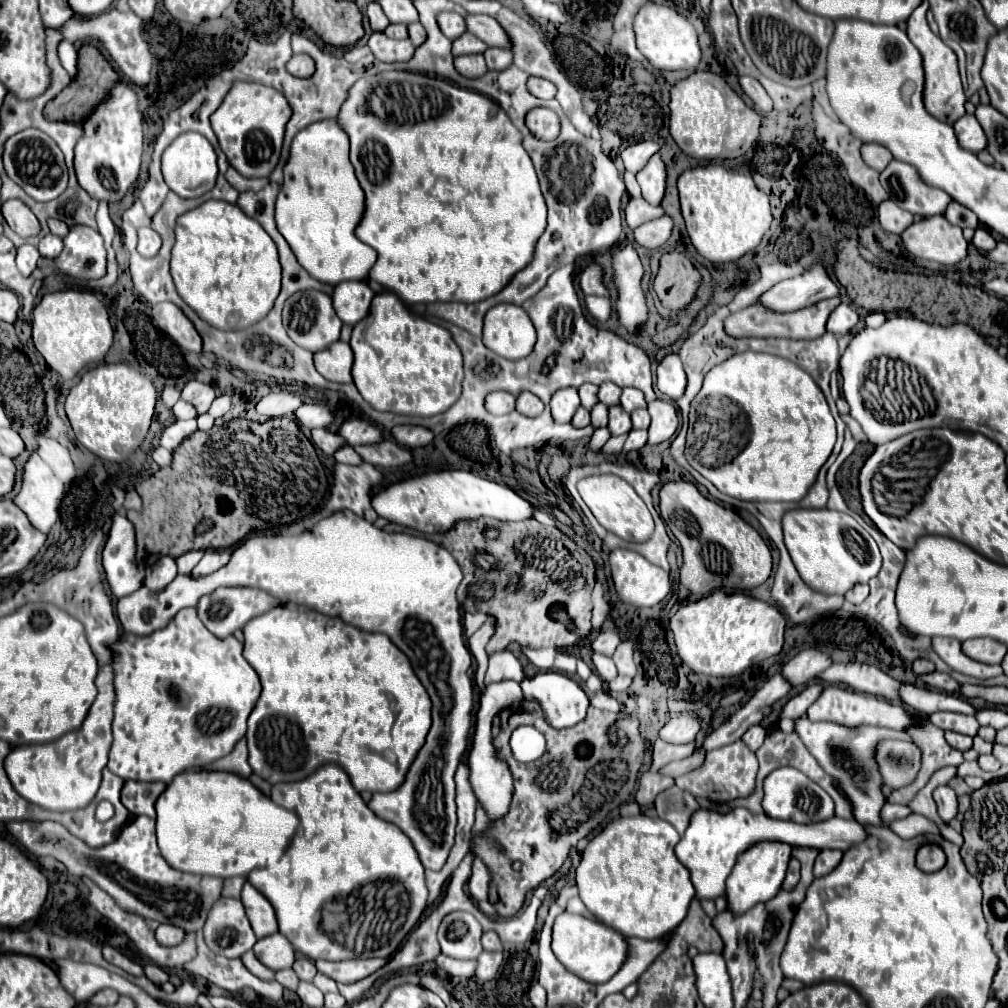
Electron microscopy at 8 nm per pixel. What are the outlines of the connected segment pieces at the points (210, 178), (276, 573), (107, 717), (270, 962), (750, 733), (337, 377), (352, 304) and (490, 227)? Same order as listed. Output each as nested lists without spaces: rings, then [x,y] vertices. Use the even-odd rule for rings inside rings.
[[[184,133],[180,135],[162,155],[162,173],[166,179],[166,185],[184,199],[202,197],[208,193],[218,177],[218,165],[216,165],[216,153],[212,145],[206,141],[206,137],[198,133]]]
[[[344,509],[326,519],[322,519],[314,529],[304,531],[292,537],[276,537],[276,535],[254,535],[246,539],[240,547],[234,549],[230,565],[222,567],[218,573],[202,579],[194,579],[192,575],[178,575],[164,591],[150,597],[146,587],[132,593],[132,597],[124,597],[118,601],[118,619],[122,625],[122,633],[146,637],[158,629],[164,629],[168,621],[184,607],[194,607],[198,599],[216,587],[258,587],[272,597],[280,599],[282,603],[292,601],[306,605],[322,615],[338,617],[348,625],[354,625],[362,631],[370,633],[386,633],[390,641],[410,659],[414,673],[426,687],[432,699],[432,729],[426,737],[426,743],[418,757],[414,759],[406,781],[392,793],[376,793],[368,807],[384,821],[394,823],[400,827],[412,841],[424,869],[440,871],[450,855],[450,849],[455,842],[456,835],[456,787],[454,787],[454,773],[460,763],[462,753],[468,745],[468,731],[472,723],[472,679],[468,675],[468,667],[472,663],[472,655],[464,641],[464,627],[460,619],[460,605],[456,601],[456,589],[462,581],[462,571],[456,559],[434,541],[424,537],[408,535],[408,533],[386,533],[376,525],[368,523],[366,519],[358,517],[356,513]],[[426,771],[434,781],[440,783],[442,793],[430,797],[428,817],[422,817],[416,811],[418,805],[418,789],[424,781]]]
[[[114,657],[100,667],[96,677],[98,695],[90,707],[80,729],[46,745],[20,745],[14,747],[6,761],[6,775],[18,795],[26,801],[48,811],[76,811],[86,807],[102,781],[102,769],[108,765],[112,747],[112,719],[114,719]]]
[[[282,933],[258,939],[254,945],[254,955],[262,965],[266,965],[272,971],[290,969],[294,963],[294,949]]]
[[[752,725],[752,727],[742,735],[742,741],[744,741],[752,751],[756,751],[756,749],[764,743],[764,739],[766,739],[766,731],[764,731],[760,725]]]
[[[344,341],[332,343],[328,349],[314,353],[314,365],[318,373],[334,383],[352,383],[352,349]]]
[[[342,281],[334,287],[334,309],[346,325],[356,325],[368,315],[374,291],[366,281]]]
[[[392,71],[392,73],[382,73],[382,75],[368,77],[368,79],[360,79],[360,81],[350,89],[350,97],[344,101],[344,105],[342,105],[340,113],[338,113],[338,121],[340,121],[340,125],[346,129],[348,137],[350,137],[350,155],[352,155],[350,161],[352,161],[352,165],[354,165],[354,169],[356,169],[356,177],[358,177],[358,181],[360,181],[364,193],[366,193],[366,209],[364,209],[364,215],[362,215],[358,227],[356,227],[356,237],[358,237],[362,243],[370,245],[372,249],[376,249],[376,253],[378,253],[378,261],[376,261],[374,267],[370,269],[370,279],[374,279],[376,283],[380,283],[380,285],[384,285],[386,289],[394,291],[394,293],[396,293],[402,301],[406,301],[406,303],[434,303],[434,301],[452,301],[452,299],[458,301],[458,303],[480,303],[480,301],[484,301],[486,297],[492,297],[494,293],[502,291],[502,289],[510,283],[510,279],[512,279],[520,269],[524,269],[528,263],[532,263],[538,237],[544,233],[546,223],[548,223],[548,221],[546,221],[548,207],[546,207],[544,195],[542,195],[542,191],[540,191],[540,183],[538,183],[538,177],[536,177],[532,159],[528,157],[526,149],[522,147],[522,135],[520,135],[520,131],[512,125],[512,121],[506,117],[506,113],[504,113],[494,101],[490,101],[486,95],[480,95],[480,93],[476,93],[476,91],[468,91],[468,89],[456,87],[454,83],[450,83],[450,81],[446,81],[446,79],[440,79],[440,77],[432,77],[432,75],[424,75],[424,73],[410,73],[410,71]],[[380,85],[396,85],[396,99],[394,99],[394,95],[390,95],[392,99],[386,99],[386,119],[380,119],[378,115],[374,115],[374,113],[370,111],[370,99],[372,99],[376,87],[380,87]]]

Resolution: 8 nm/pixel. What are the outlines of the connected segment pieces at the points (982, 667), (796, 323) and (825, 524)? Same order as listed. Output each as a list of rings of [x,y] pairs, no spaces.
[[[934,637],[932,645],[934,645],[934,651],[942,657],[942,661],[958,673],[964,673],[964,675],[970,675],[970,677],[976,677],[976,679],[990,679],[990,677],[1002,675],[1000,665],[986,665],[986,663],[978,663],[978,661],[966,657],[962,653],[958,639]]]
[[[840,297],[830,299],[830,301],[820,301],[818,305],[810,305],[792,313],[778,313],[772,309],[766,309],[764,305],[750,305],[742,311],[732,313],[730,317],[726,317],[724,327],[726,333],[732,337],[784,337],[784,339],[816,339],[820,337],[826,329],[826,319],[832,313],[832,309],[840,303]]]
[[[792,509],[784,513],[782,529],[784,543],[800,577],[814,591],[844,595],[856,583],[868,583],[882,567],[876,543],[846,513],[832,509]]]

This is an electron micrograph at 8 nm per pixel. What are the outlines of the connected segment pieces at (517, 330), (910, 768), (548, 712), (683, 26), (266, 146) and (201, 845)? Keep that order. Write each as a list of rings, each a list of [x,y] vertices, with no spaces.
[[[496,305],[484,317],[484,345],[504,359],[524,359],[536,345],[536,329],[522,307]]]
[[[884,739],[878,743],[874,759],[882,775],[882,785],[890,789],[902,789],[916,779],[922,751],[912,741]]]
[[[538,673],[520,683],[524,699],[538,701],[546,721],[556,729],[574,727],[586,719],[590,699],[584,689],[564,673]]]
[[[648,3],[646,7],[642,7],[638,11],[638,17],[634,19],[634,33],[640,53],[650,61],[654,69],[660,71],[696,69],[700,63],[702,51],[698,45],[698,33],[694,25],[672,7],[656,5],[656,3]]]
[[[238,81],[222,101],[222,105],[212,115],[212,129],[220,141],[222,151],[228,157],[228,163],[244,177],[270,177],[278,165],[282,139],[292,109],[286,97],[260,83],[242,83]]]
[[[180,773],[156,801],[156,835],[160,853],[168,861],[168,865],[184,873],[214,875],[220,879],[236,875],[246,877],[252,869],[268,867],[282,857],[286,845],[290,843],[290,837],[294,835],[296,825],[296,813],[278,807],[270,797],[260,793],[248,779],[234,773]]]

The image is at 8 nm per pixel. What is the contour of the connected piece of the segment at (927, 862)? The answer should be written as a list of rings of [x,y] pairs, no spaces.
[[[926,843],[918,849],[918,855],[916,855],[916,865],[918,869],[930,873],[930,871],[938,871],[946,865],[946,853],[942,851],[940,845],[932,845],[932,843]]]

